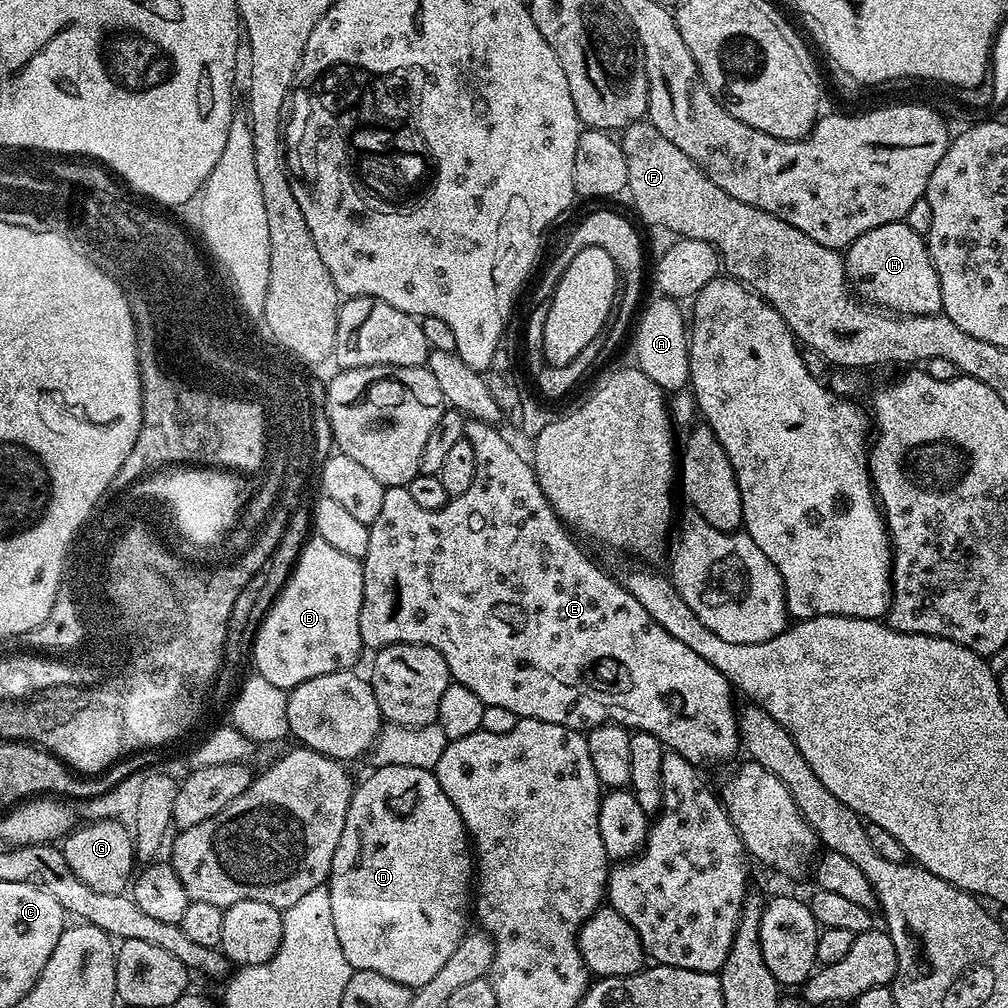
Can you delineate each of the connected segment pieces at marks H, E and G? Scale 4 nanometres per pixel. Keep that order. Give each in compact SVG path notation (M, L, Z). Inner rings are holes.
M907 222L866 230L848 245L843 257L848 283L857 296L897 314L931 316L941 311L936 304L940 275L932 265L925 237L914 234Z
M469 419L464 426L464 434L468 441L474 446L474 460L476 469L474 470L474 482L470 486L470 490L466 490L466 494L458 494L451 497L446 506L442 506L438 510L430 510L427 514L418 515L418 509L413 504L407 487L402 488L385 488L384 497L382 498L382 511L379 512L378 518L374 518L374 522L369 527L370 546L366 546L366 554L362 561L364 565L364 589L362 590L362 610L358 618L358 626L360 627L360 643L365 649L379 650L390 646L391 644L429 644L434 650L438 650L446 658L448 668L452 672L452 678L455 683L466 686L470 690L474 690L474 694L478 694L478 698L486 706L502 706L505 710L514 710L517 718L525 720L541 720L542 722L554 722L558 726L566 726L572 728L576 732L587 733L589 730L597 728L600 724L620 724L623 728L635 730L637 732L649 732L654 734L654 738L658 738L664 743L665 749L682 754L692 764L697 766L705 766L704 764L716 764L719 760L728 760L737 751L741 751L740 743L740 726L738 723L738 708L732 705L732 695L734 689L729 684L728 679L714 666L710 666L710 662L706 662L706 658L698 658L698 654L694 654L694 650L690 650L690 646L685 646L683 642L678 642L678 638L674 638L670 634L666 634L666 630L662 630L662 626L658 626L658 622L654 622L654 618L650 618L650 614L646 614L646 610L642 610L638 598L634 598L634 594L630 594L623 586L620 585L619 579L615 575L611 576L608 572L603 572L578 545L575 544L573 533L569 531L563 520L556 515L556 512L550 506L550 502L542 494L542 486L538 486L538 478L536 470L531 463L499 432L500 428L495 424L486 424L480 420Z
M96 820L93 824L84 824L68 833L62 840L64 857L70 862L70 868L94 890L102 894L124 892L133 879L134 836L116 820Z

